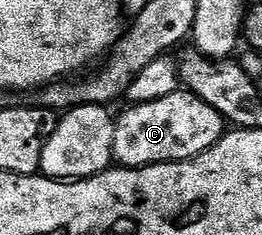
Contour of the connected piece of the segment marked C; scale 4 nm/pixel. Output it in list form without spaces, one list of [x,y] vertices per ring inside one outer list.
[[[178,89],[175,93],[171,93],[167,97],[159,97],[159,101],[151,101],[150,103],[138,103],[136,105],[126,106],[126,111],[116,116],[115,119],[115,141],[113,142],[113,163],[119,167],[150,167],[156,163],[181,163],[184,159],[193,159],[196,155],[203,154],[207,149],[214,147],[221,136],[225,134],[227,130],[227,121],[220,115],[218,111],[211,105],[207,105],[207,101],[203,101],[194,95],[192,91],[188,89]]]

